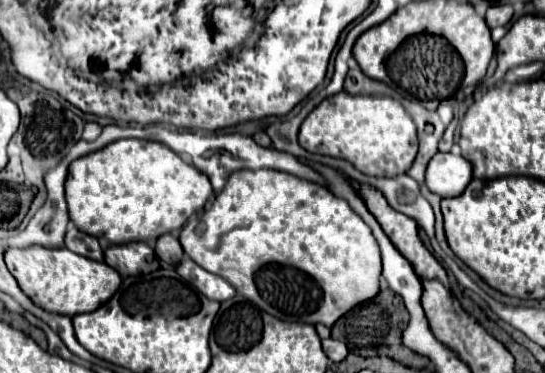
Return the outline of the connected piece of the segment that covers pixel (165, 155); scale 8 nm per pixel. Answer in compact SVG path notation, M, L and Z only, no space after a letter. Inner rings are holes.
M115 140L97 152L73 160L65 182L65 198L73 224L79 230L85 230L85 234L97 238L105 236L111 244L127 244L133 240L145 242L181 228L191 214L205 206L211 194L211 182L203 172L183 162L173 150L155 140Z

